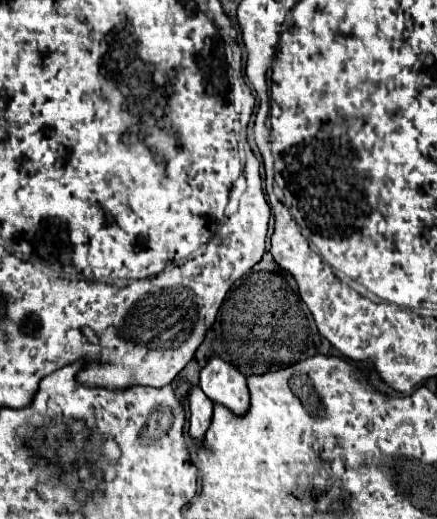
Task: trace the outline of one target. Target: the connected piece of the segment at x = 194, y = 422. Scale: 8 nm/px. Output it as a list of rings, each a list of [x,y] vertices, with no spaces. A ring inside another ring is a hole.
[[[195,387],[189,393],[189,409],[191,409],[189,435],[199,445],[199,441],[205,437],[205,431],[209,429],[211,415],[213,415],[213,403],[207,399],[207,395],[203,395],[199,387]]]

